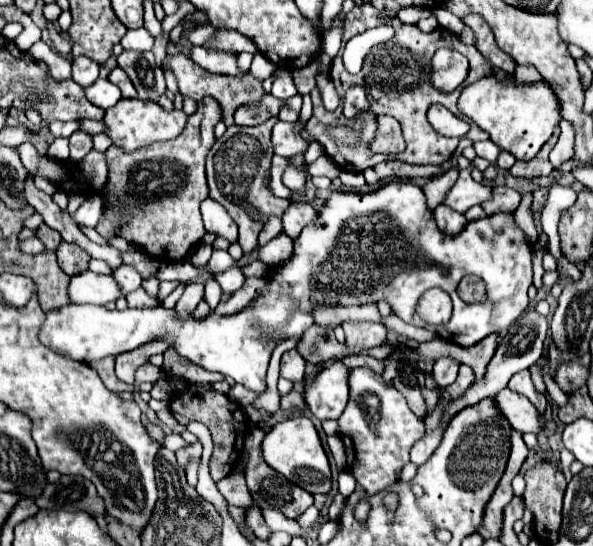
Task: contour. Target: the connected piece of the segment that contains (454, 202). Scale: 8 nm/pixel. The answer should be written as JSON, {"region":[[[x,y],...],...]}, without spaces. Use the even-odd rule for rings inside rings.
{"region":[[[474,162],[466,169],[460,171],[458,181],[454,183],[454,187],[448,191],[446,199],[442,201],[442,205],[458,211],[458,213],[466,213],[472,205],[480,205],[484,201],[488,201],[492,197],[492,189],[488,185],[476,183],[471,177],[474,169]]]}

